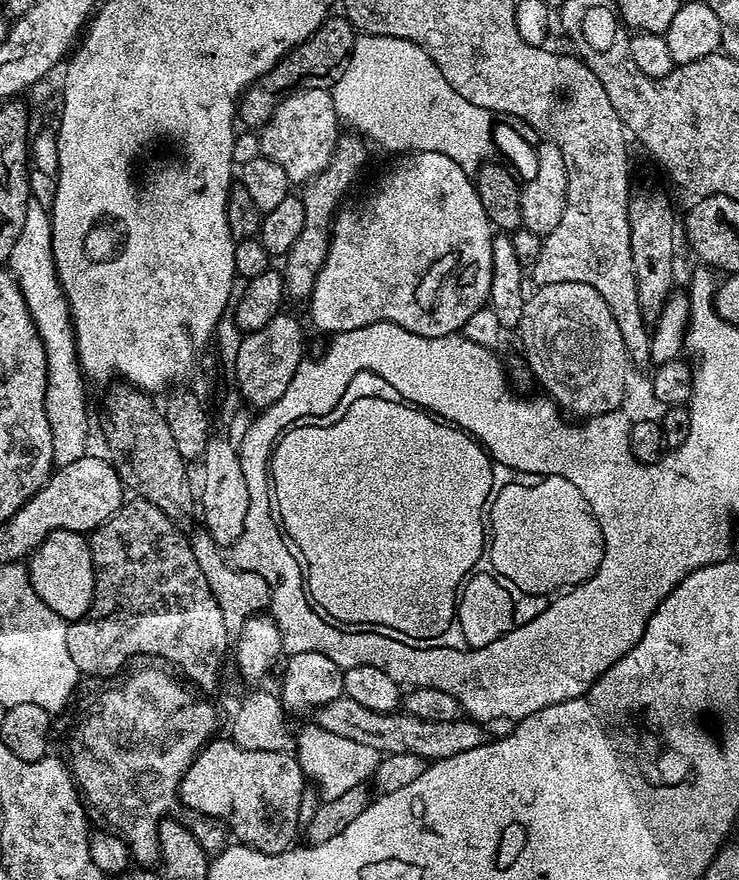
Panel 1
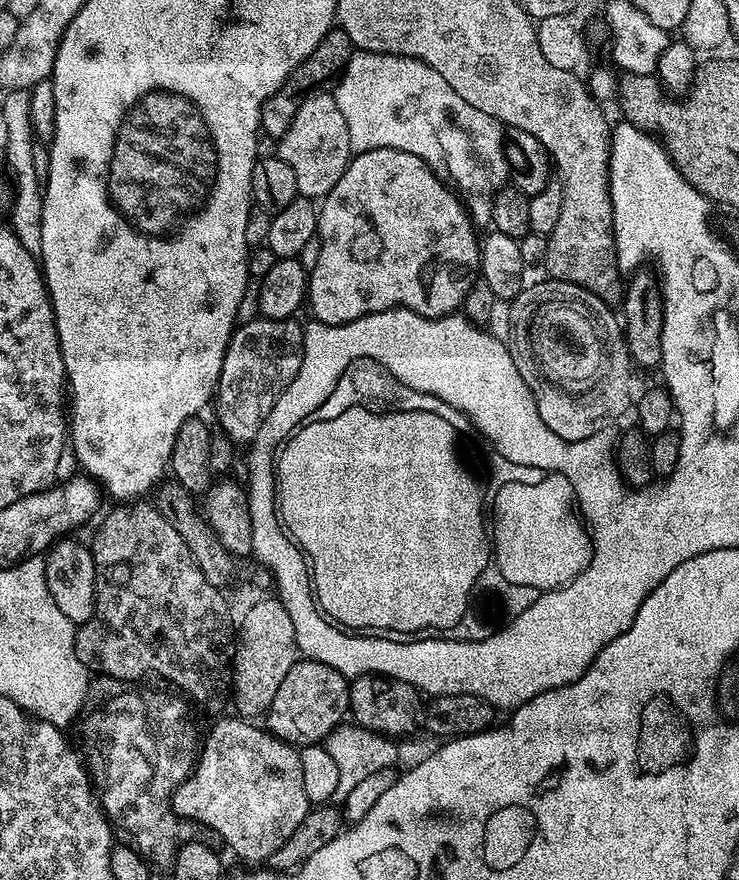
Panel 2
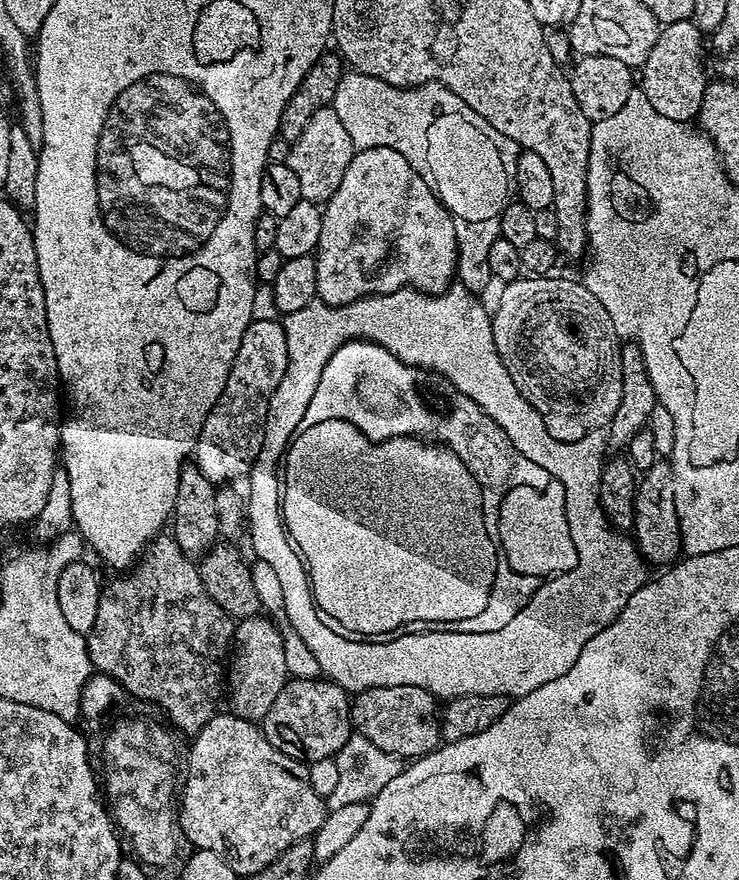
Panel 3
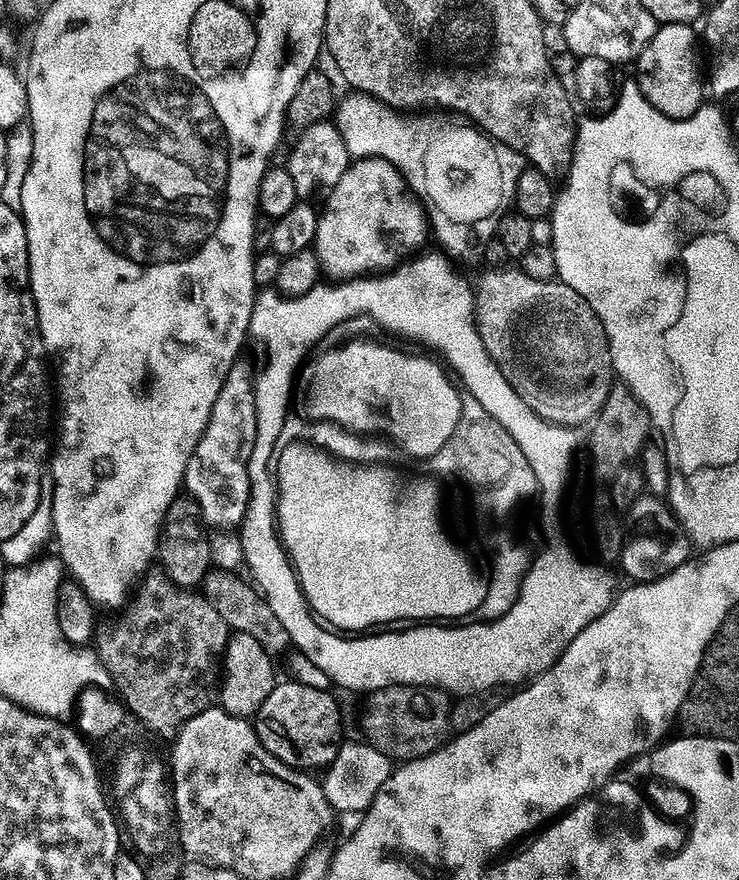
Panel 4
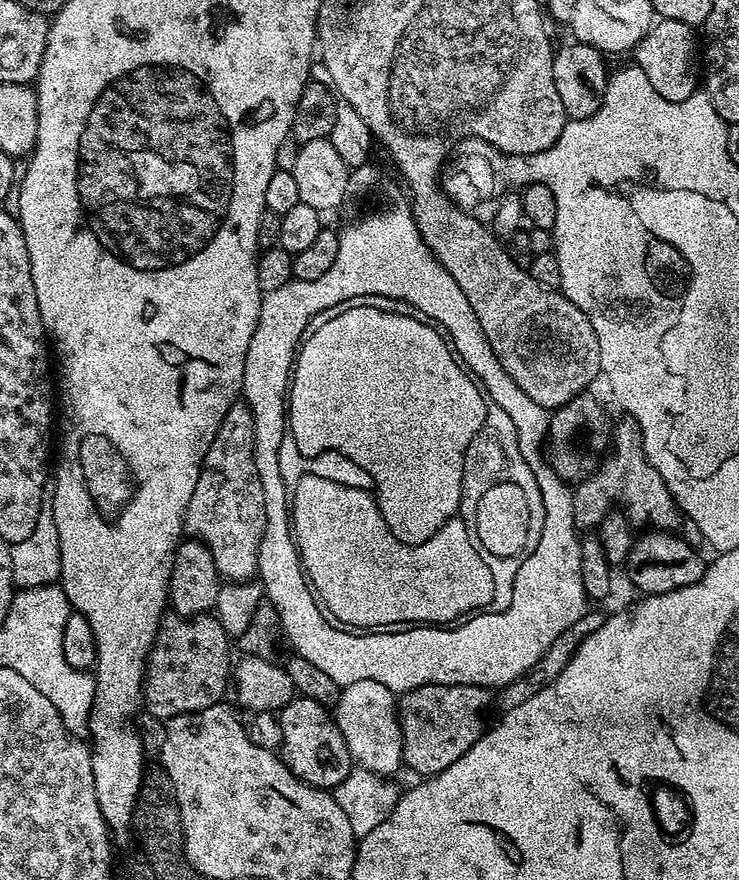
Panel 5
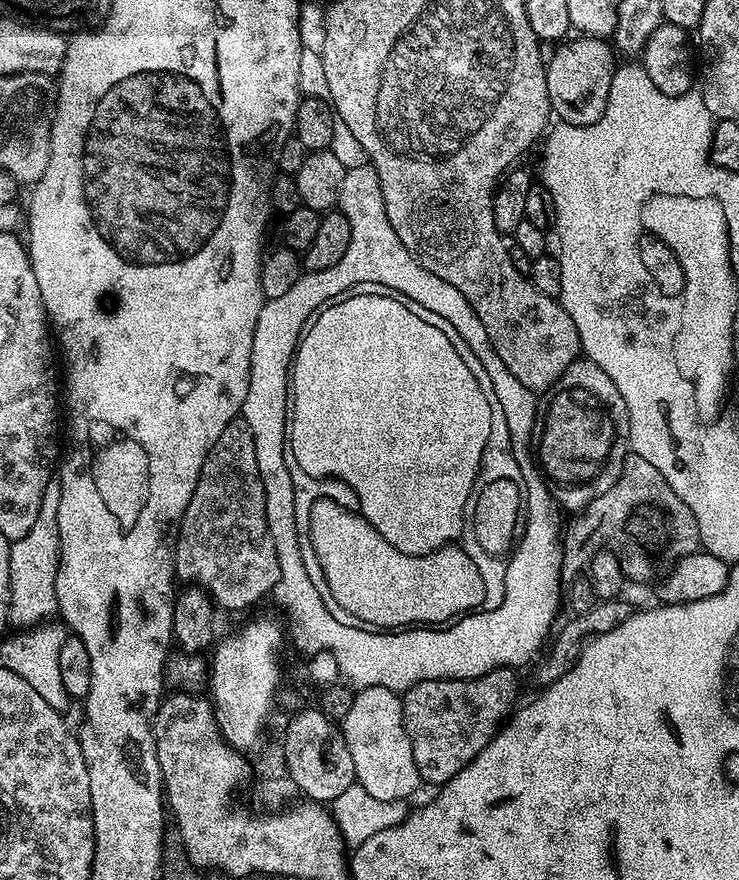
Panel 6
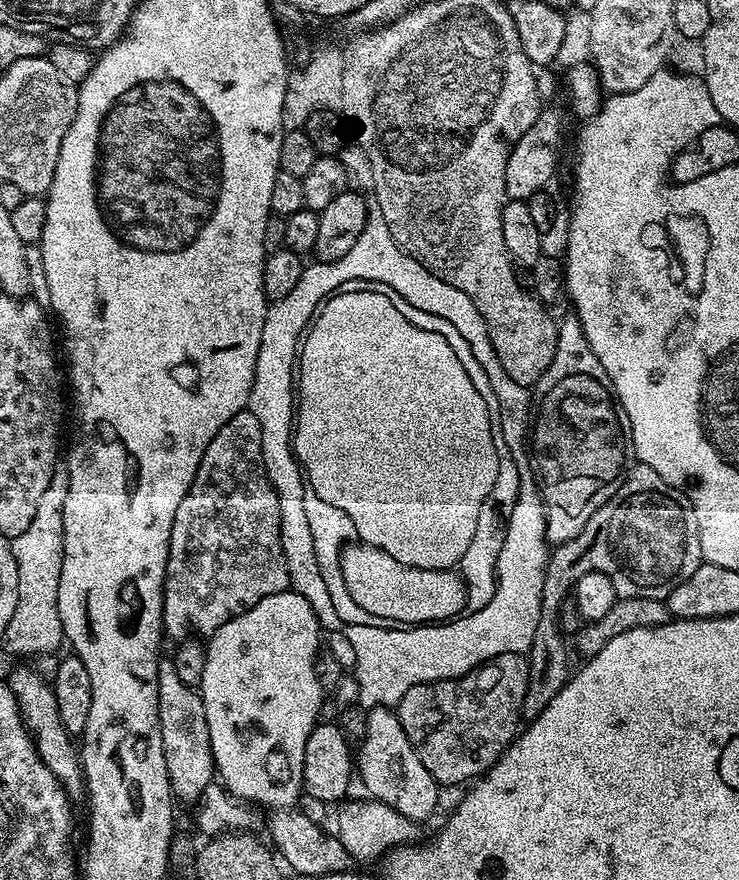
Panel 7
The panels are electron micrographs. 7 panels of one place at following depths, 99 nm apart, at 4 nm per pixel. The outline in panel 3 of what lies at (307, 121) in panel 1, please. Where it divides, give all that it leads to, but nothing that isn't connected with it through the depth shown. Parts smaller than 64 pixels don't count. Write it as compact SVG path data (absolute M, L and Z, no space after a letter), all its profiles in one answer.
M332 107L318 110L310 122L302 130L302 138L287 149L286 162L290 170L298 178L298 187L302 189L300 198L318 205L325 205L328 199L338 190L338 182L342 182L342 174L346 174L346 166L350 166L354 149L350 142L350 134L346 134L346 126L342 126L336 111Z

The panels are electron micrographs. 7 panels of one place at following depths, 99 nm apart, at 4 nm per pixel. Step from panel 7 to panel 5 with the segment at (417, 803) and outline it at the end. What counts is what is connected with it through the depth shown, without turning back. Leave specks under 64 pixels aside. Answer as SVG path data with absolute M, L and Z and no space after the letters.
M369 679L345 685L340 691L338 702L333 705L332 713L353 761L359 767L385 778L395 775L394 772L401 769L403 756L398 698L388 686Z

